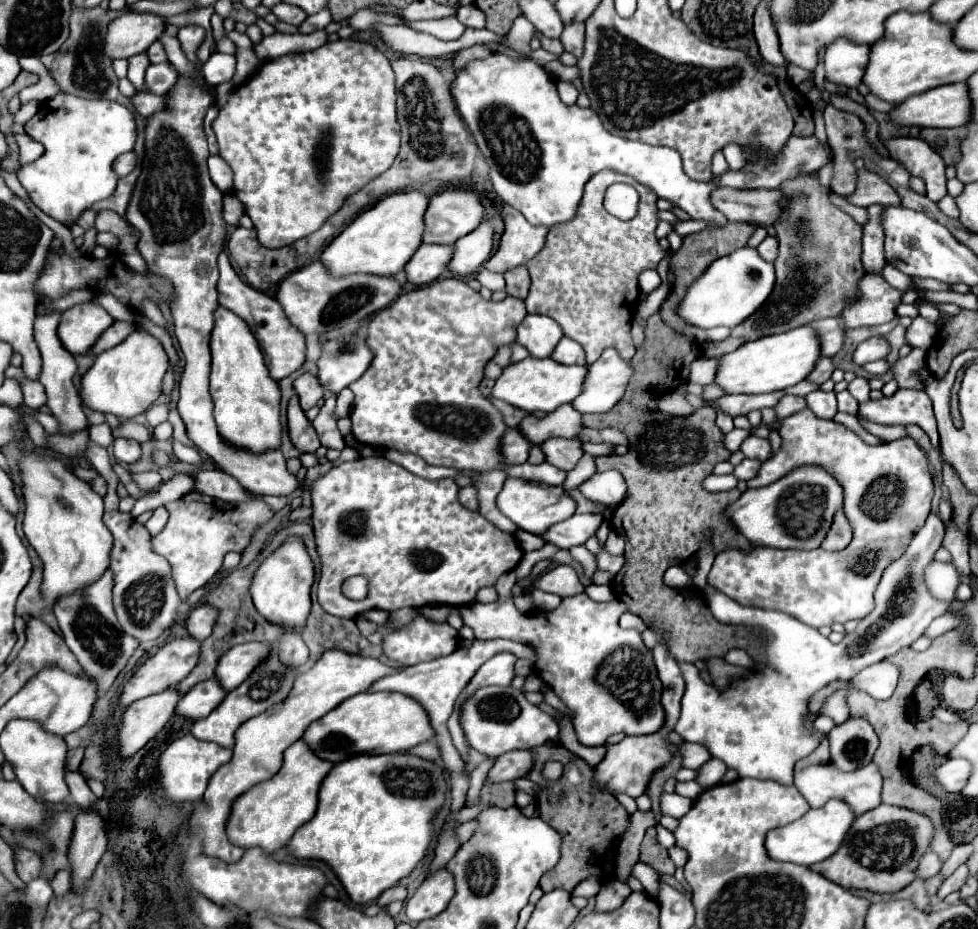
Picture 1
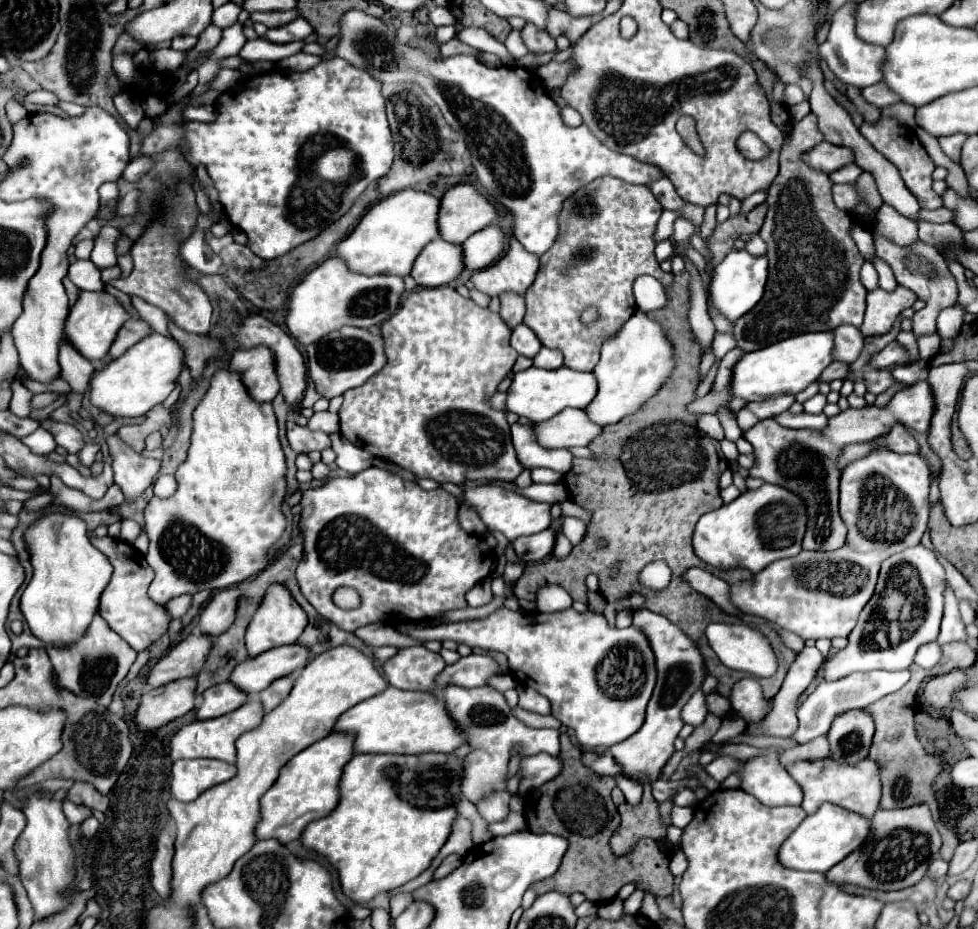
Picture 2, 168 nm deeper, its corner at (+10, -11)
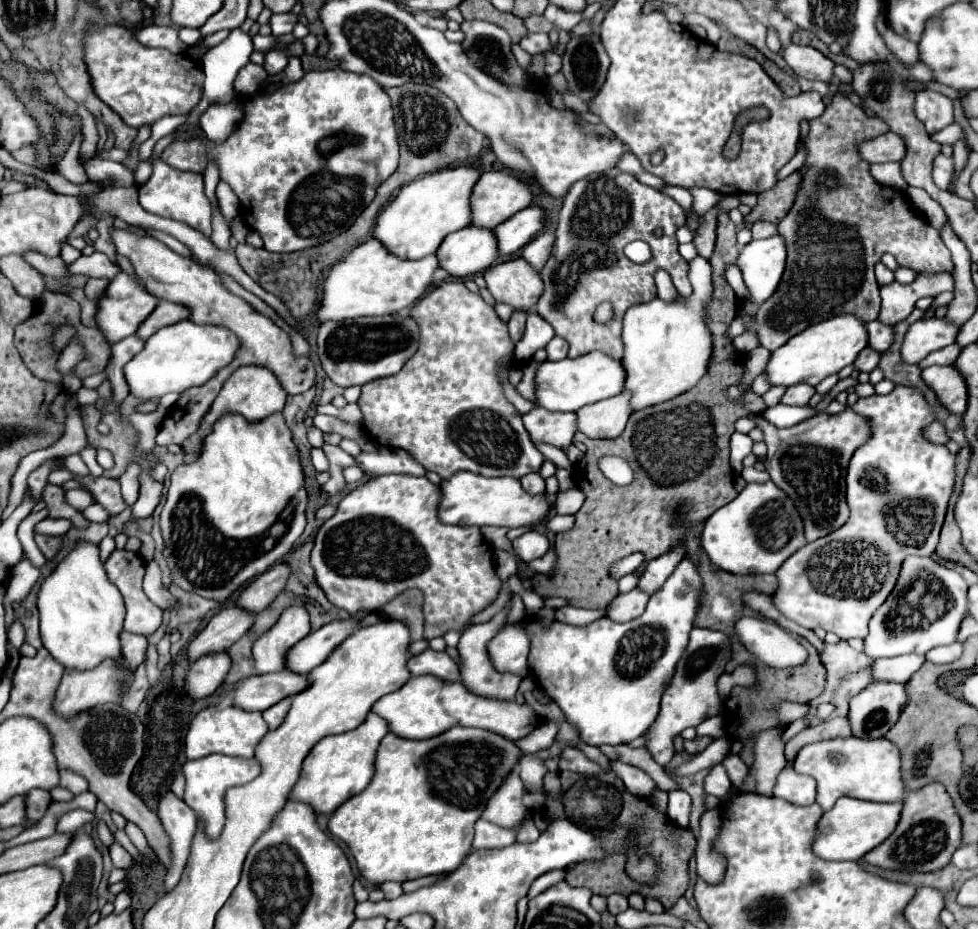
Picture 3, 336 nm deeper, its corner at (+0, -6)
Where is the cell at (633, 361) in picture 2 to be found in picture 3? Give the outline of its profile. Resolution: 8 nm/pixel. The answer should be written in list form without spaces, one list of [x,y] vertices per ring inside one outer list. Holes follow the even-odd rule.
[[[695,256],[689,262],[689,280],[693,294],[667,304],[659,298],[647,304],[629,308],[623,316],[623,370],[625,370],[625,390],[631,392],[631,410],[643,410],[667,402],[699,382],[703,370],[707,368],[707,358],[711,356],[711,334],[703,322],[703,306],[711,298],[711,266],[705,258]]]

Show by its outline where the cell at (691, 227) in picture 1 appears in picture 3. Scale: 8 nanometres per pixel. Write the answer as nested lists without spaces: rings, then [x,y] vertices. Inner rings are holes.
[[[797,152],[797,154],[777,172],[777,180],[783,180],[783,178],[787,178],[789,174],[793,174],[795,170],[799,170],[799,168],[803,166],[803,162],[805,162],[805,154],[803,154],[803,152]]]

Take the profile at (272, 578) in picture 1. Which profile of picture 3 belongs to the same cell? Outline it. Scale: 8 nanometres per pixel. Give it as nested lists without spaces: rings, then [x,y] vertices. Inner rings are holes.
[[[287,606],[279,620],[265,630],[253,644],[257,674],[279,672],[285,668],[285,652],[311,632],[305,606]]]

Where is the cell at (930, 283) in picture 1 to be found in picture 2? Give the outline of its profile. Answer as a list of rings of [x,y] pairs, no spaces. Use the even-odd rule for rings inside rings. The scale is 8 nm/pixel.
[[[897,287],[895,291],[875,289],[867,295],[867,311],[865,321],[861,325],[863,335],[883,335],[887,333],[901,311],[909,309],[917,301],[917,295],[905,287]]]

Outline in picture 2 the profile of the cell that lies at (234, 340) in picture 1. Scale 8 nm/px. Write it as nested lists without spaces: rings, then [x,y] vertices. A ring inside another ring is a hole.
[[[227,369],[219,371],[213,375],[211,379],[211,387],[209,391],[205,393],[203,401],[199,403],[199,407],[195,409],[193,413],[193,435],[191,435],[191,447],[189,447],[189,455],[185,459],[185,463],[181,463],[181,467],[177,469],[175,473],[175,479],[177,479],[177,491],[167,497],[167,499],[161,499],[161,497],[153,497],[145,509],[145,531],[149,535],[149,551],[145,555],[149,567],[155,571],[155,579],[151,581],[149,585],[149,597],[163,605],[167,603],[169,599],[177,597],[177,595],[195,595],[203,589],[209,589],[209,591],[215,591],[215,589],[227,589],[229,585],[237,585],[249,577],[253,577],[255,573],[263,571],[269,563],[267,559],[267,551],[271,545],[275,545],[285,527],[287,527],[287,519],[281,511],[281,505],[283,505],[283,499],[285,499],[285,493],[287,493],[287,465],[285,465],[285,455],[283,455],[283,449],[281,449],[281,443],[279,443],[279,437],[277,437],[277,419],[275,419],[275,413],[273,413],[273,407],[271,403],[257,403],[253,401],[243,383],[239,381],[237,373],[231,373]]]

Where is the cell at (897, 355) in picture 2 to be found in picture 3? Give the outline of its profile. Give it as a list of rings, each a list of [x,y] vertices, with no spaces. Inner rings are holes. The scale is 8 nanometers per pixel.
[[[925,318],[911,324],[901,346],[901,360],[919,364],[927,354],[941,350],[955,342],[959,328],[943,318]]]

